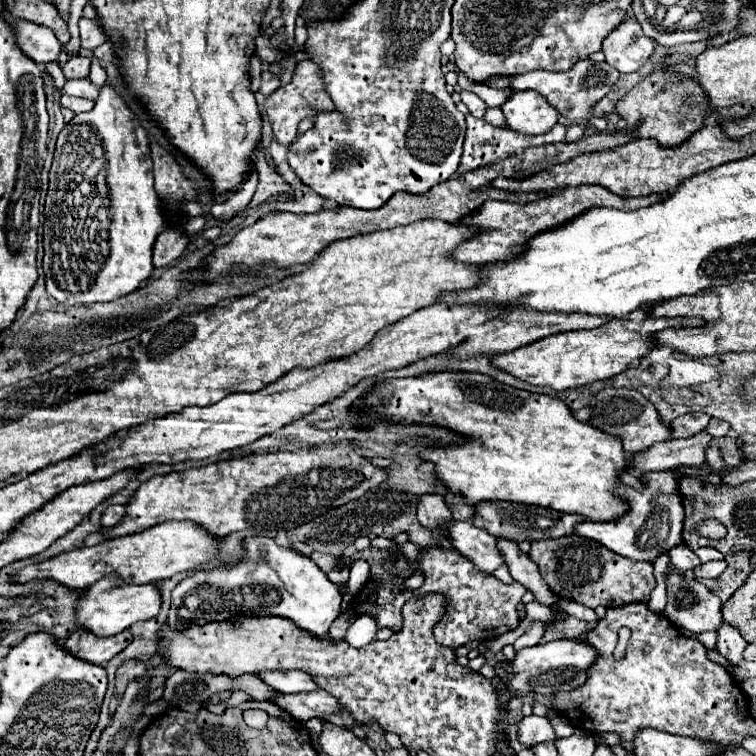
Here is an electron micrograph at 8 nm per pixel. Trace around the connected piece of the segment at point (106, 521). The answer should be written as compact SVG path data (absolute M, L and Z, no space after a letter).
M109 505L101 517L101 525L105 529L115 527L125 517L125 505Z

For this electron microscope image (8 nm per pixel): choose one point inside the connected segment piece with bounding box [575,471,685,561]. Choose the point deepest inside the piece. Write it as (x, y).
(653, 525)

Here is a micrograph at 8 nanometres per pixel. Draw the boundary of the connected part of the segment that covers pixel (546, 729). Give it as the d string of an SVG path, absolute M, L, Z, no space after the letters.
M529 715L519 721L519 741L523 745L531 747L531 745L551 741L551 739L555 739L555 729L551 727L549 719Z

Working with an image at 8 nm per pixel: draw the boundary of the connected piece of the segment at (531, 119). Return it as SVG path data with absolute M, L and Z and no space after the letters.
M511 91L501 109L507 125L525 135L547 133L559 117L559 113L553 111L547 99L537 91Z

